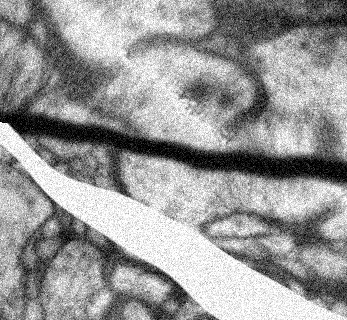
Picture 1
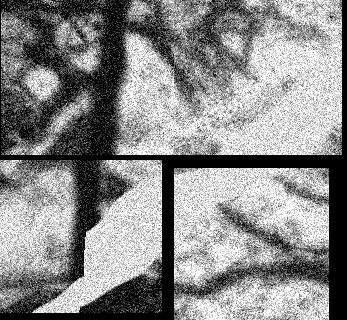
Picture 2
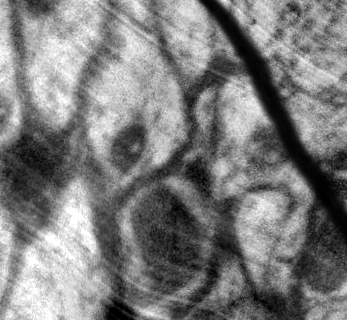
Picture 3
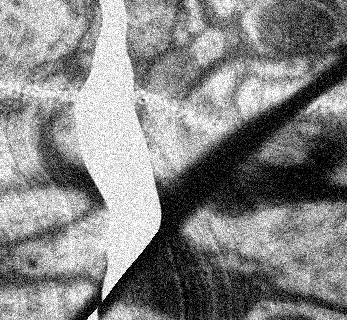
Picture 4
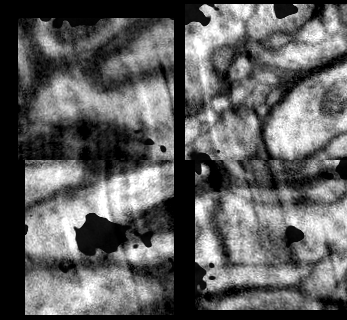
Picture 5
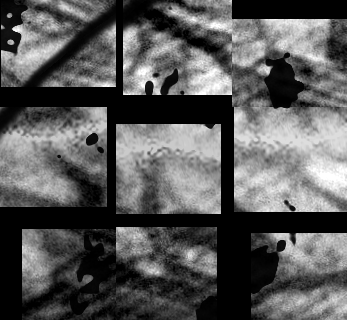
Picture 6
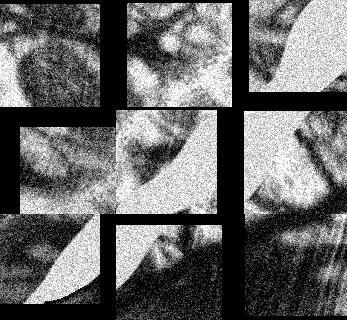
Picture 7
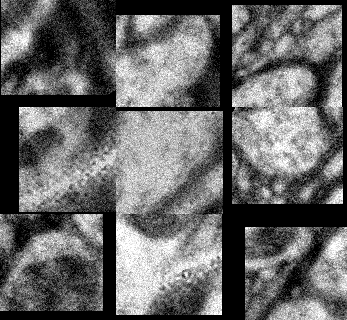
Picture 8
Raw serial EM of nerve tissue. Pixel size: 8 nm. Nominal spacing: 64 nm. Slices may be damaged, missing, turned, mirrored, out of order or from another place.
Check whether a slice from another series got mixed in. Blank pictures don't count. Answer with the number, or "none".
none

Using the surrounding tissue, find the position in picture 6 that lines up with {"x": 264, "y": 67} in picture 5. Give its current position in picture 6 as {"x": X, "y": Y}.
{"x": 240, "y": 68}

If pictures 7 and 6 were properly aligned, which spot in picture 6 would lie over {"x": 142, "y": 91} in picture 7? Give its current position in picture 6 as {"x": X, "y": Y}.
{"x": 127, "y": 50}

